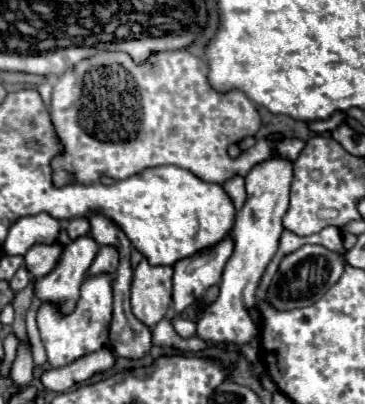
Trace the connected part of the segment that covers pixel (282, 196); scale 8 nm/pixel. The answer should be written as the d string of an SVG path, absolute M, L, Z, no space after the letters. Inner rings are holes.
M273 153L267 161L257 163L249 175L247 183L247 201L243 209L237 213L235 227L231 231L233 239L233 255L225 265L221 293L217 301L203 313L203 319L197 323L197 337L205 341L231 341L231 343L249 343L257 333L255 323L249 319L247 309L255 305L255 289L257 283L273 259L279 235L283 233L281 219L289 207L289 191L293 183L293 163L277 153Z

